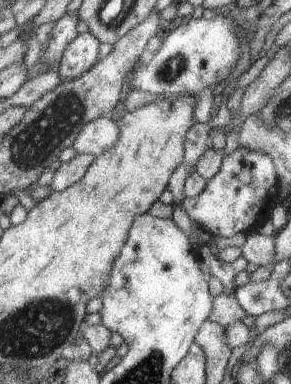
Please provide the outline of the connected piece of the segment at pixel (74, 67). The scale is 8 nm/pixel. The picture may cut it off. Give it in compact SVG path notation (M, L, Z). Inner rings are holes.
M89 31L81 33L70 46L64 50L56 70L64 80L73 80L86 73L98 61L100 41Z

